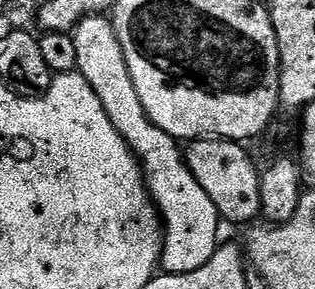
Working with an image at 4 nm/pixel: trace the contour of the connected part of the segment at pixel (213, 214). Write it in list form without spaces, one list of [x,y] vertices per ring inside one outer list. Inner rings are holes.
[[[88,16],[75,27],[73,37],[77,44],[75,70],[89,80],[93,92],[97,92],[97,100],[101,100],[101,108],[105,108],[105,114],[113,120],[113,126],[138,158],[147,191],[159,209],[163,223],[163,255],[159,261],[162,273],[197,272],[197,268],[213,260],[213,252],[221,245],[217,204],[213,204],[205,188],[197,184],[193,172],[187,167],[180,143],[149,120],[145,104],[141,104],[141,96],[137,96],[133,76],[129,74],[129,64],[121,40],[117,38],[114,21],[107,16]]]

